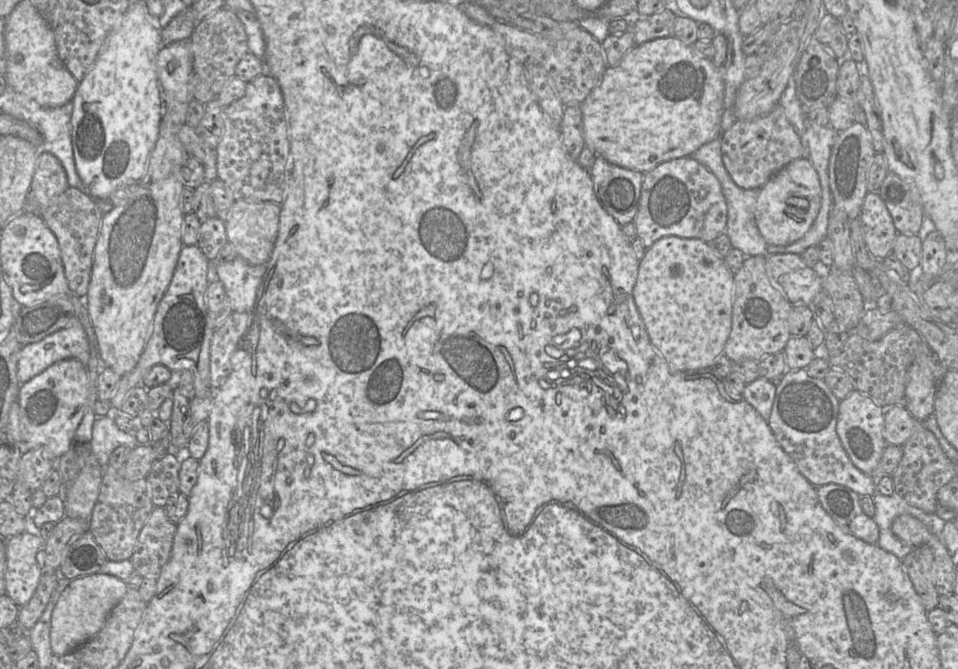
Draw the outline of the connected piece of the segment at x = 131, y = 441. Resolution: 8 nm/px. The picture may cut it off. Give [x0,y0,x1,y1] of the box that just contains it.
[89,415,140,468]

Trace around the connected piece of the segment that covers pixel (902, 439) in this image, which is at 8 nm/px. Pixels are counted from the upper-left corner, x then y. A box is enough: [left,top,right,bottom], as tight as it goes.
[884,406,916,447]

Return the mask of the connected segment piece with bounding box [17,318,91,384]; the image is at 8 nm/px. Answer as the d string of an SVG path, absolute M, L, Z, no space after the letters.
M79 319L46 336L42 340L21 347L17 361L17 379L26 383L57 361L75 358L86 367L91 351L86 332Z

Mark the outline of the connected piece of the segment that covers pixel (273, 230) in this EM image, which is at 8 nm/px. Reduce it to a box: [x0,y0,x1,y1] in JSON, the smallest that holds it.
[224,200,281,265]

